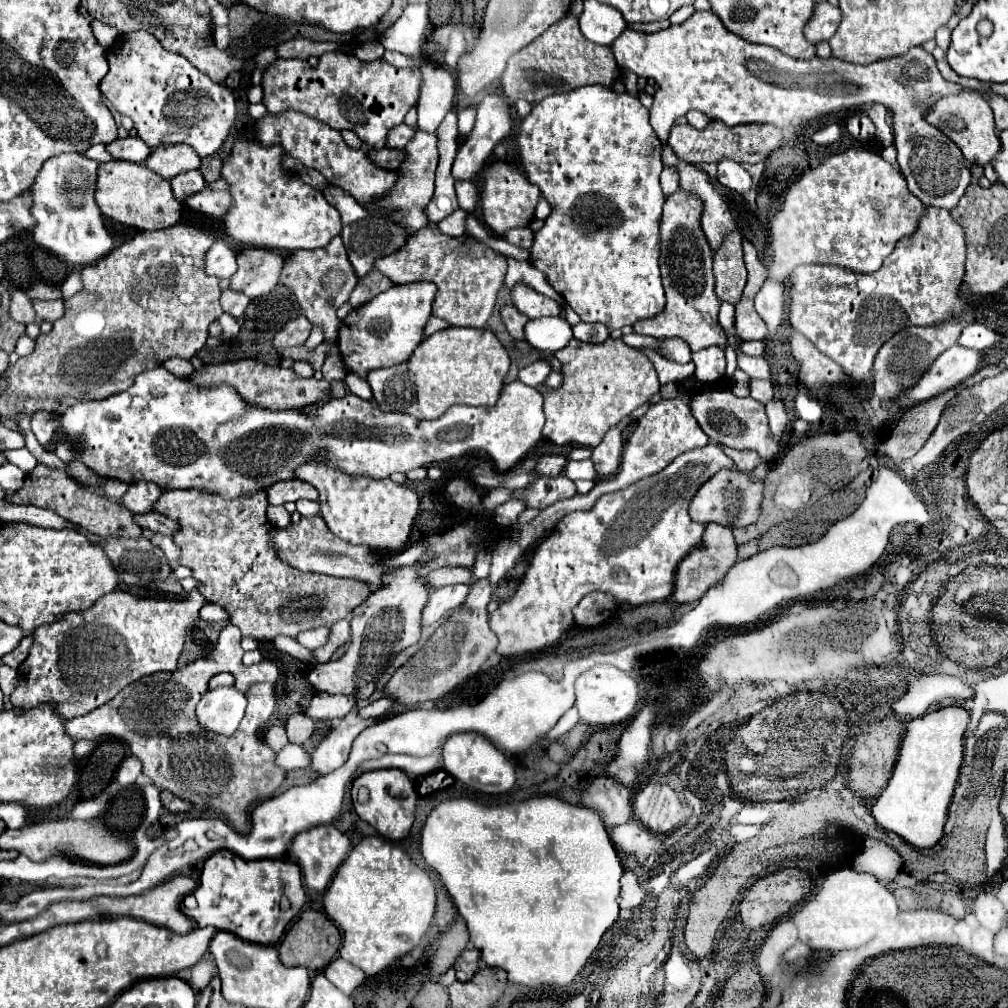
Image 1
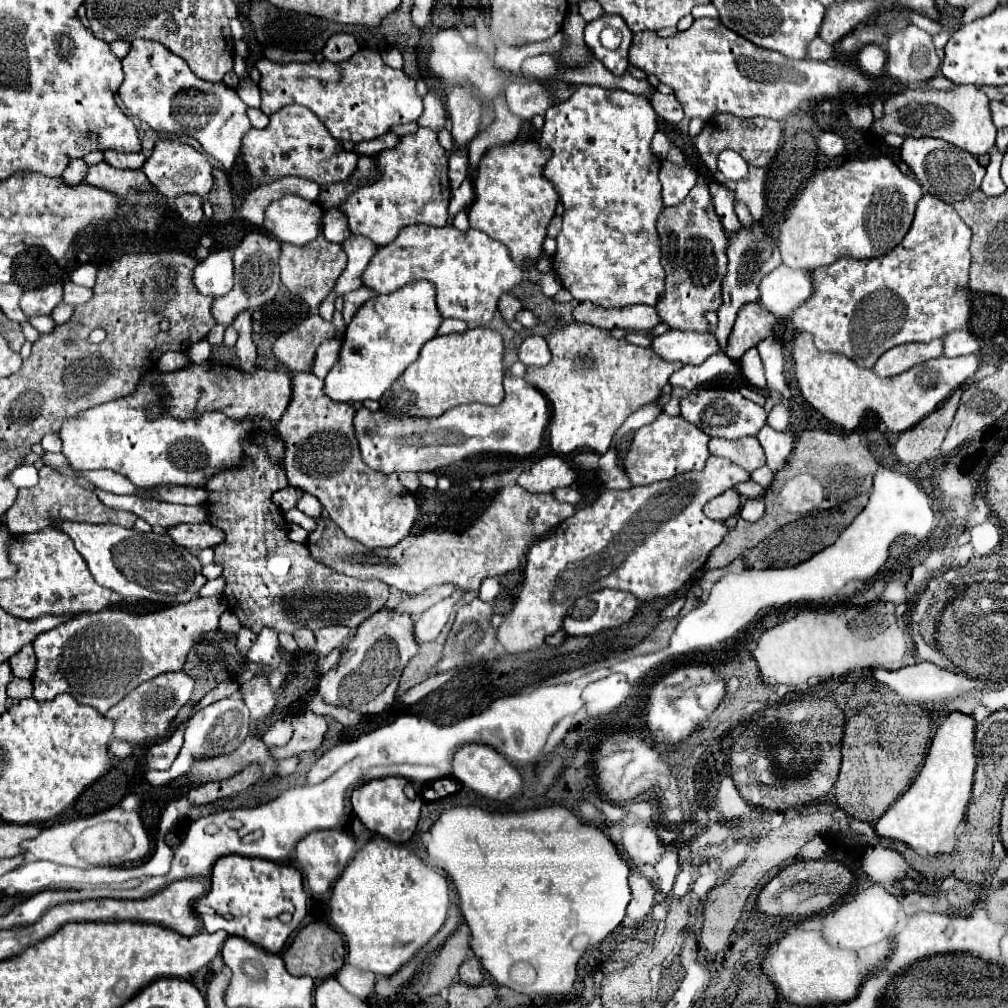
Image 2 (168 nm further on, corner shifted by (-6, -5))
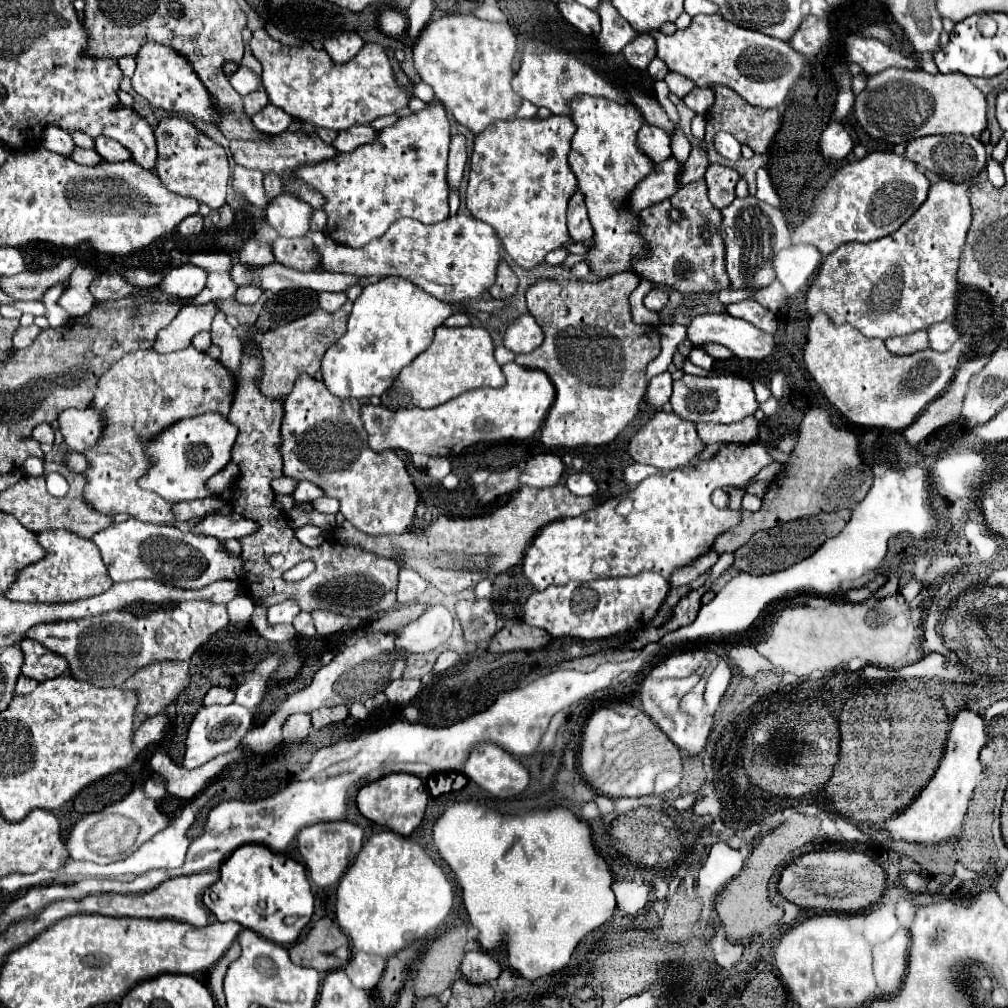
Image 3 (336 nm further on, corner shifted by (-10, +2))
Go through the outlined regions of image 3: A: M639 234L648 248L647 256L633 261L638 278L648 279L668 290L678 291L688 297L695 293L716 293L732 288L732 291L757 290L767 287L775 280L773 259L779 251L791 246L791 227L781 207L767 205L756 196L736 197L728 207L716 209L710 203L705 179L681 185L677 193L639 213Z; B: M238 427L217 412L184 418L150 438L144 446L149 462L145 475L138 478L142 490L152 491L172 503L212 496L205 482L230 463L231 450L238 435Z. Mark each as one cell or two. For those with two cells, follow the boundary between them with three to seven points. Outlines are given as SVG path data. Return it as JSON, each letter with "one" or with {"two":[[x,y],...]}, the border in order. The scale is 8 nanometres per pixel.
{"A":{"two":[[721,210],[722,220],[718,225],[718,233],[724,245],[724,265],[730,287]]},"B":"one"}

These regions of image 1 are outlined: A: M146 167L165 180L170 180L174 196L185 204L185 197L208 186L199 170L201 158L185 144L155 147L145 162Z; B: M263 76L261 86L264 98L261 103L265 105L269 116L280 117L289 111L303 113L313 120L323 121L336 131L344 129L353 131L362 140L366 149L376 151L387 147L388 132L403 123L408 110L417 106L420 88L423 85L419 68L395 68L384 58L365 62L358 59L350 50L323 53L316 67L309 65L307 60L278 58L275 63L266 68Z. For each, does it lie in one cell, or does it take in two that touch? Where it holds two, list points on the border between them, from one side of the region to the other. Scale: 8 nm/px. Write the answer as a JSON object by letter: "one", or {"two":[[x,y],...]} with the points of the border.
{"A":{"two":[[198,169],[194,168],[179,172],[170,180]]},"B":"one"}

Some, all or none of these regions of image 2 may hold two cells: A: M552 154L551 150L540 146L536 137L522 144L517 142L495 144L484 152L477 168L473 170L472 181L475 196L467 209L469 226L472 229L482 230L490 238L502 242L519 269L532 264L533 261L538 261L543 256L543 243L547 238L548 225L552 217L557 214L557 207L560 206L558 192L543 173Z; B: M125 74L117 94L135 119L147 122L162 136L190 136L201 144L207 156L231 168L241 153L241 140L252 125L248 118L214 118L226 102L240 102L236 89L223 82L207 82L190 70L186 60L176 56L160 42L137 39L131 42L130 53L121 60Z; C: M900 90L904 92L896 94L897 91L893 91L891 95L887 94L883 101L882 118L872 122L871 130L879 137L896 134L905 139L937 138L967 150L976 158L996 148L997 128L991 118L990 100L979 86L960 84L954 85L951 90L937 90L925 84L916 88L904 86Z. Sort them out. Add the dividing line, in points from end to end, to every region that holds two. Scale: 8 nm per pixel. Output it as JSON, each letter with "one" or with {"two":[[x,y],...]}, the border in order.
{"A":"one","B":"one","C":"one"}

